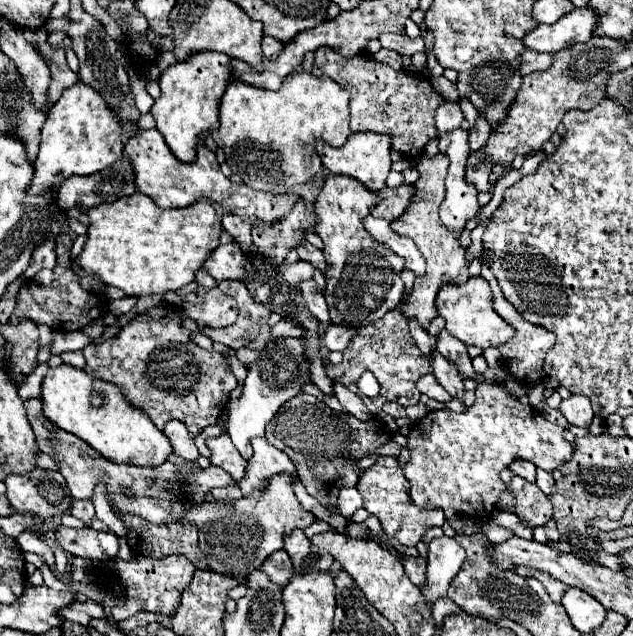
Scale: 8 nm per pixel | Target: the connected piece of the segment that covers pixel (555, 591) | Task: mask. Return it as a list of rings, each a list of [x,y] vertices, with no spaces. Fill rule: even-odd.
[[[531,569],[531,577],[539,579],[539,581],[545,585],[545,589],[549,591],[551,599],[555,599],[555,603],[561,603],[561,597],[563,597],[563,593],[567,591],[567,585],[565,585],[565,583],[561,583],[561,581],[553,579],[549,573],[543,573],[543,571],[535,571],[535,569]]]

